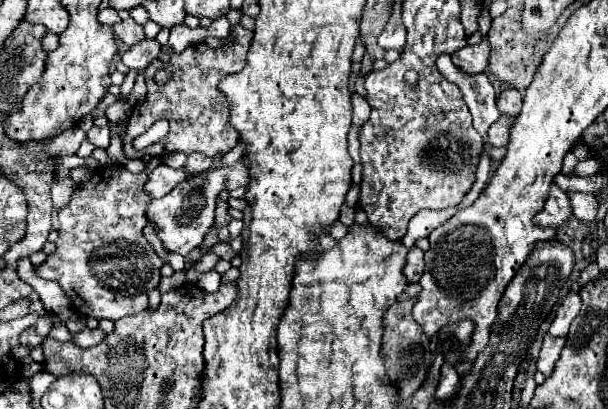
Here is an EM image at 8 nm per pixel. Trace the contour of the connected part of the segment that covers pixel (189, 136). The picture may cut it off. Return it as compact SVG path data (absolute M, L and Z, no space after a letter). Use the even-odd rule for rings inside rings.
M242 24L232 26L230 34L234 36L232 42L222 42L218 48L210 48L208 44L200 42L194 46L188 46L184 52L176 54L170 46L162 46L164 54L170 54L170 60L164 62L156 58L146 68L146 84L148 94L144 102L138 102L136 108L132 108L132 114L128 118L128 130L124 136L124 154L126 158L140 158L144 152L136 152L132 146L132 140L146 132L156 120L166 118L170 122L170 130L158 146L162 152L202 152L208 158L214 158L216 154L226 154L238 144L238 132L230 126L230 110L226 110L226 98L222 98L222 92L218 90L220 80L226 74L232 74L236 70L242 70L246 64L246 52L252 40L252 32L246 30ZM158 70L168 70L170 80L166 84L156 84L154 74Z

